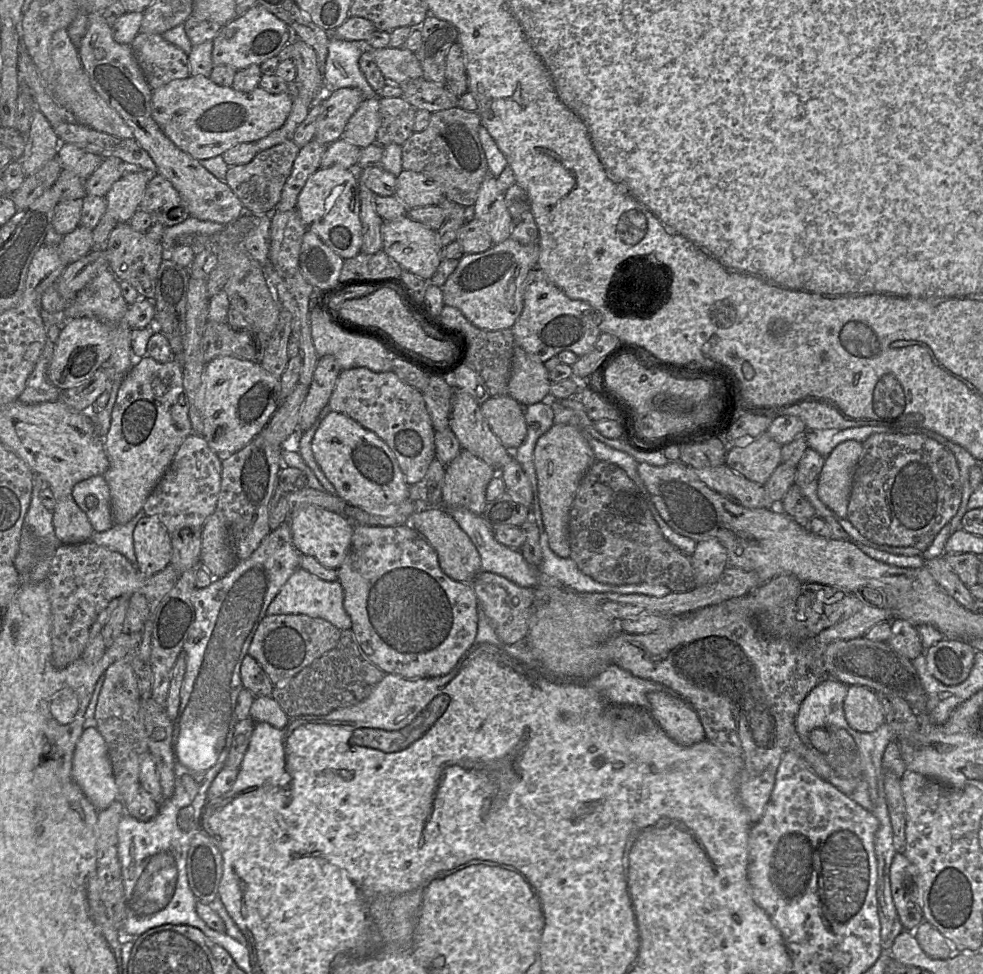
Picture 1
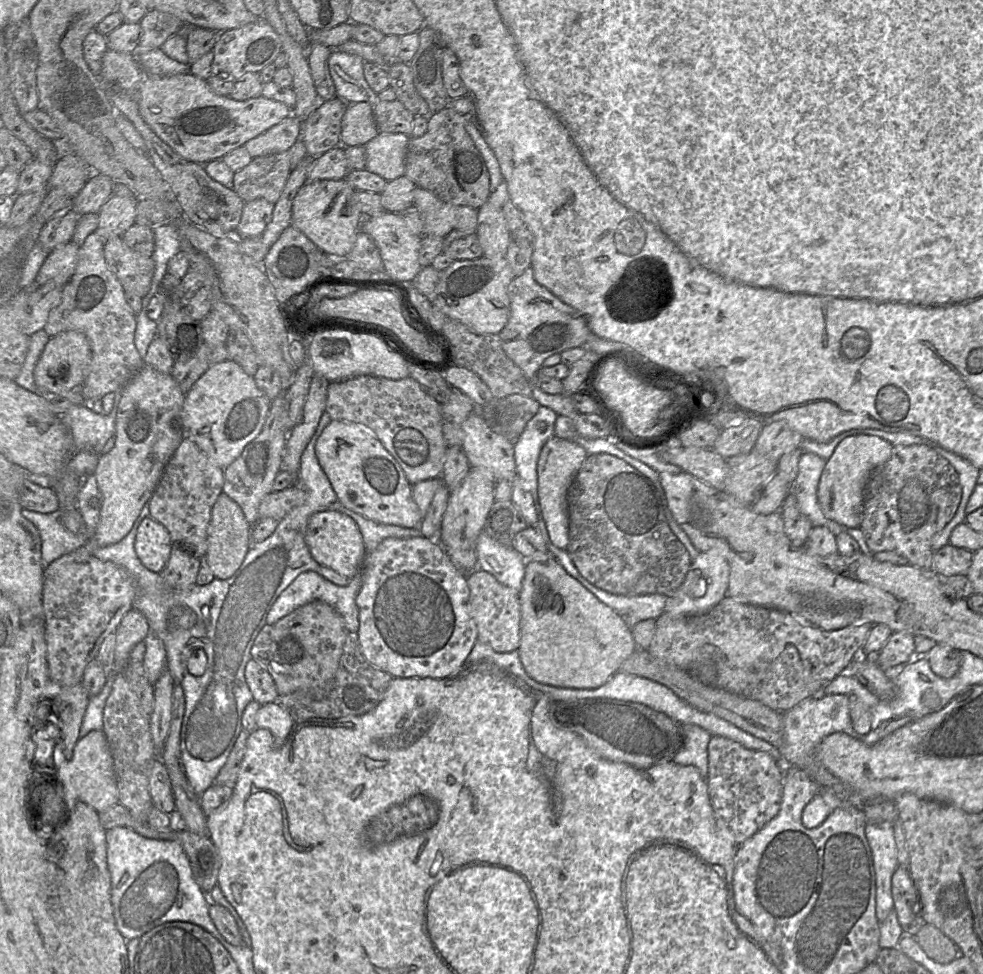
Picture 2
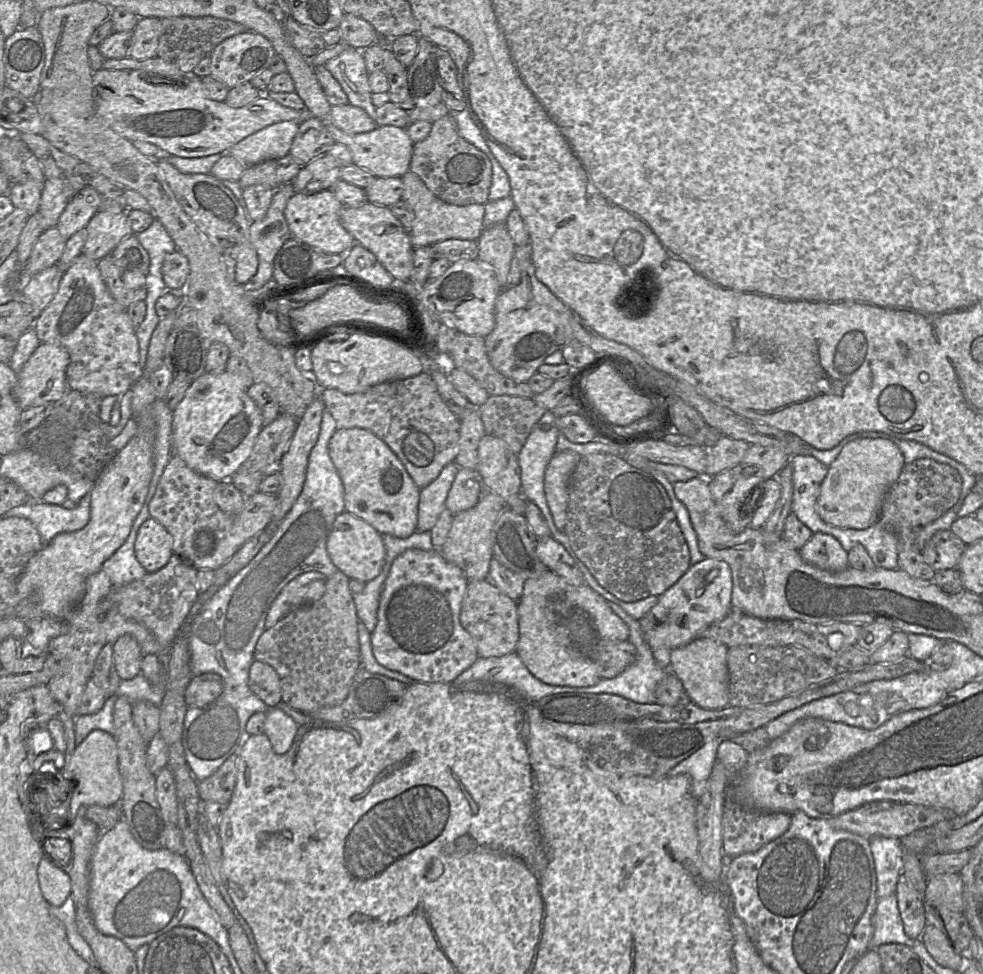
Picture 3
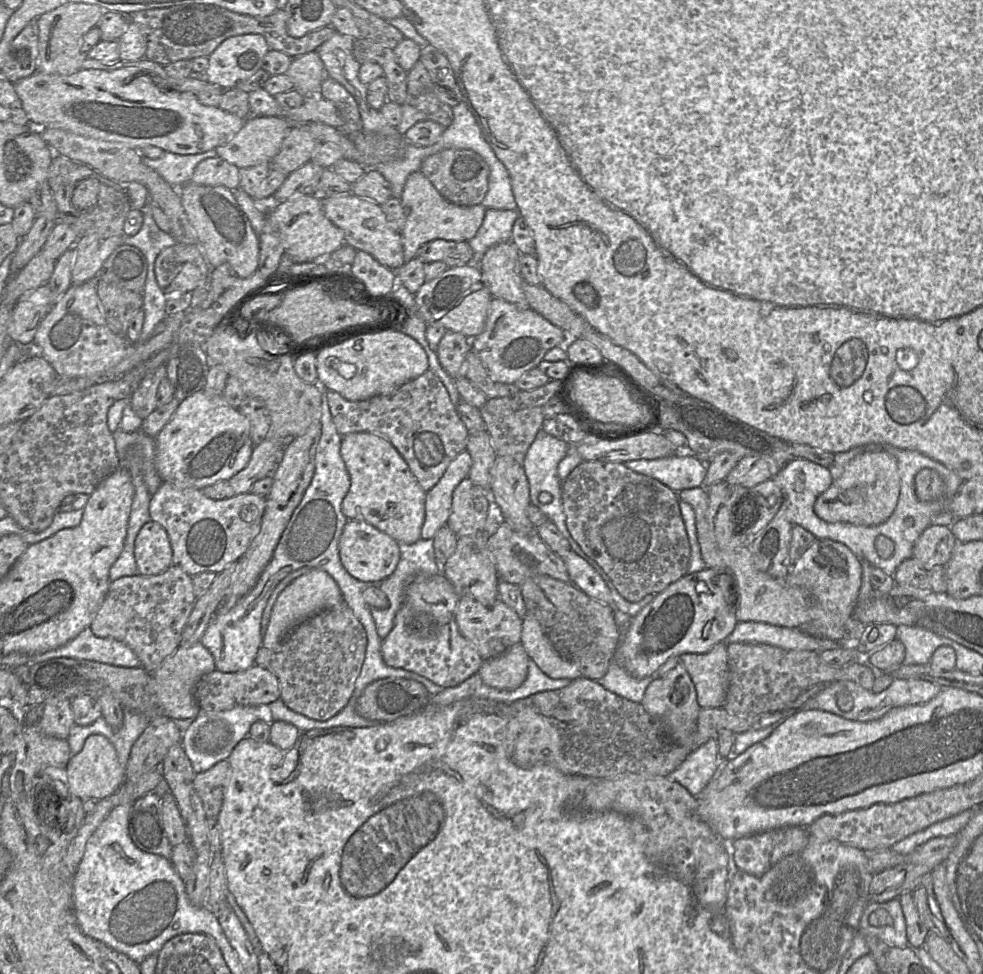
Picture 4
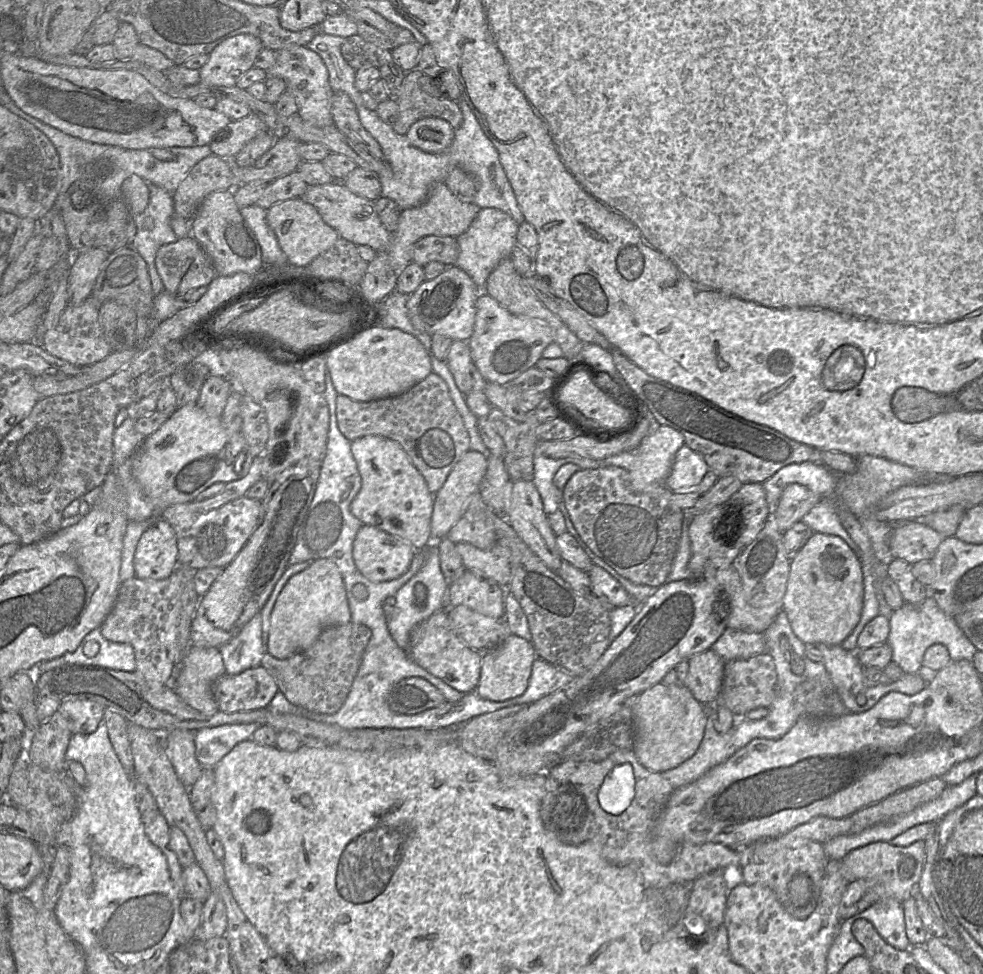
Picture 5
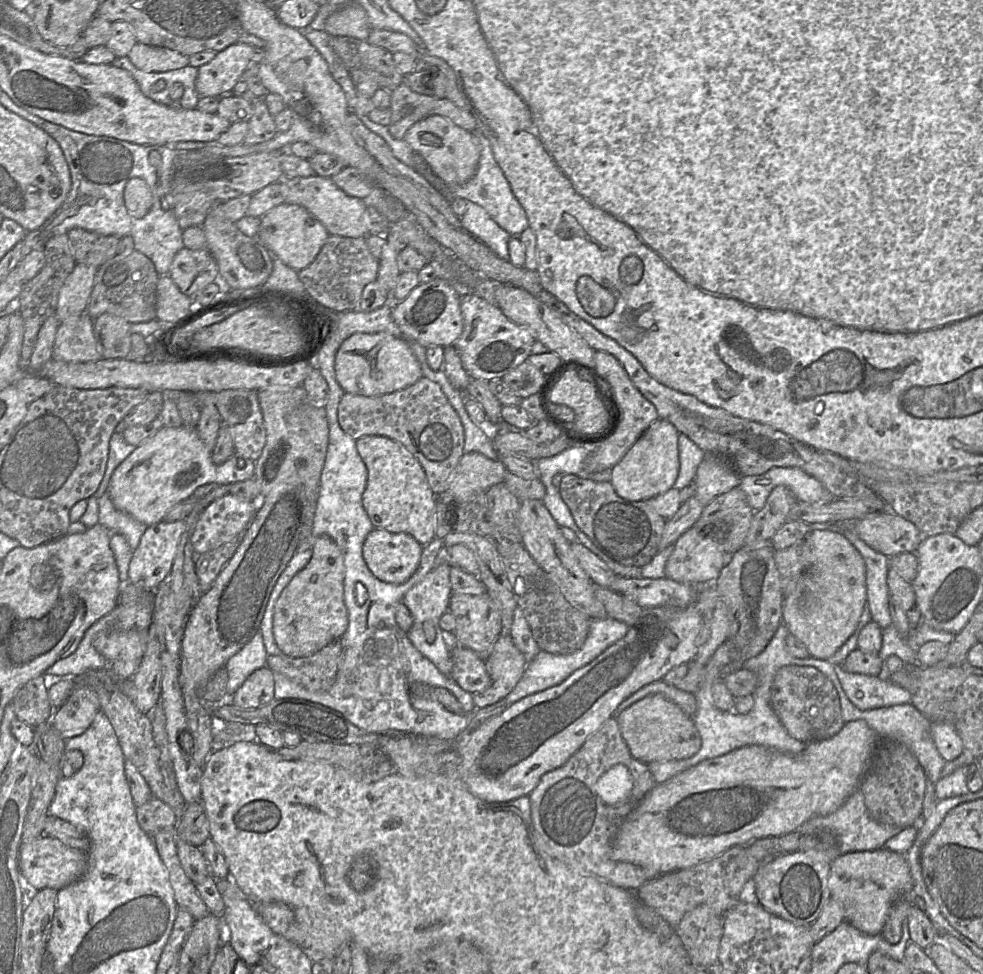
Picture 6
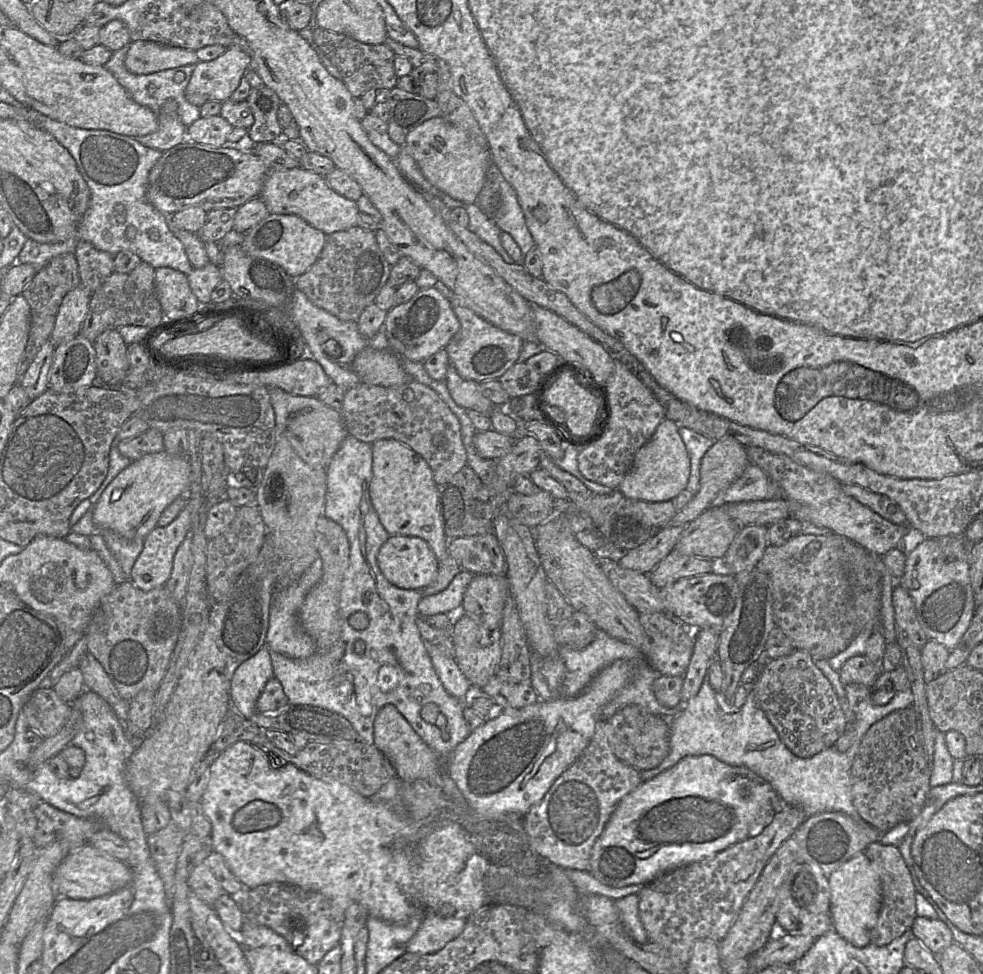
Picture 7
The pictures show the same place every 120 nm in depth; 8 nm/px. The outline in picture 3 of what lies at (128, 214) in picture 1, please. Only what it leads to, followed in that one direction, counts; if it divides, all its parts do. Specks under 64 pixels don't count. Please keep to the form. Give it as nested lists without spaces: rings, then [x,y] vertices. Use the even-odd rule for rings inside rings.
[[[98,211],[86,226],[87,238],[82,254],[95,261],[110,255],[132,233],[126,213]]]

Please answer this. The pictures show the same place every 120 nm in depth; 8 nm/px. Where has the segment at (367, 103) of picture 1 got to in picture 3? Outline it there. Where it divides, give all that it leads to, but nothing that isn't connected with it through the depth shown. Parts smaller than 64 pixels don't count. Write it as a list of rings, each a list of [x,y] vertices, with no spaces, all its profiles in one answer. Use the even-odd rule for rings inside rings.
[[[349,103],[331,106],[327,118],[323,120],[349,134],[370,132],[378,126],[362,108]]]

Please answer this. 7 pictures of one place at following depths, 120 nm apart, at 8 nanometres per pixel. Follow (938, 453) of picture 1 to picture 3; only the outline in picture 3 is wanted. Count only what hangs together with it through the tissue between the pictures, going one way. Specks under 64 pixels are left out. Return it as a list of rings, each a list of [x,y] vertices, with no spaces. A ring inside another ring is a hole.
[[[920,458],[904,465],[898,479],[883,499],[879,517],[890,524],[897,536],[899,569],[918,580],[933,582],[935,571],[924,561],[915,539],[922,527],[942,516],[957,502],[961,489],[960,474],[948,464]]]

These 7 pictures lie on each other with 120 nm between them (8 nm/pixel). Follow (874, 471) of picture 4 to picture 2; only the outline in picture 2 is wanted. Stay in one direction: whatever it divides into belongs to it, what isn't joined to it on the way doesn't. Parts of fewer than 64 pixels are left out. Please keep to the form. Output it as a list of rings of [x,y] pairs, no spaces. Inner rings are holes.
[[[856,434],[844,438],[826,460],[818,485],[817,498],[824,516],[847,528],[859,528],[864,489],[871,472],[887,461],[893,446],[878,436]]]

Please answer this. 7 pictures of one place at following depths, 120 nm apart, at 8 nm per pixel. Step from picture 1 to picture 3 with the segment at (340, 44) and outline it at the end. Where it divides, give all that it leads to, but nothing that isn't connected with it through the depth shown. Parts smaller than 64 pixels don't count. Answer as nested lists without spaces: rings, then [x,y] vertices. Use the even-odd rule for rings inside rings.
[[[348,48],[336,57],[329,59],[324,66],[339,82],[347,95],[349,104],[362,108],[373,120],[376,108],[371,100],[363,53],[355,48]]]

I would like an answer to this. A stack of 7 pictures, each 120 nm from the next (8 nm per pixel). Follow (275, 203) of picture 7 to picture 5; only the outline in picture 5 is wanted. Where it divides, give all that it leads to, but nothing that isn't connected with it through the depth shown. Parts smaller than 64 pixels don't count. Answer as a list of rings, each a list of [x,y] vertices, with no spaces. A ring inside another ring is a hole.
[[[332,181],[322,185],[308,185],[299,197],[313,205],[326,224],[334,228],[341,238],[356,245],[367,245],[377,253],[386,253],[391,242],[391,233],[382,224],[375,201],[350,191],[342,182]]]

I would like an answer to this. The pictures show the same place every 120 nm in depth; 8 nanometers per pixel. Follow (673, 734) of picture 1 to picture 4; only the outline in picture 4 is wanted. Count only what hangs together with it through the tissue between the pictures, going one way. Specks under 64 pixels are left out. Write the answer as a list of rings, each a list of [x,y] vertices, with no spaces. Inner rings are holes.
[[[712,738],[693,750],[667,778],[679,783],[692,796],[697,797],[718,771],[721,762],[718,743]]]

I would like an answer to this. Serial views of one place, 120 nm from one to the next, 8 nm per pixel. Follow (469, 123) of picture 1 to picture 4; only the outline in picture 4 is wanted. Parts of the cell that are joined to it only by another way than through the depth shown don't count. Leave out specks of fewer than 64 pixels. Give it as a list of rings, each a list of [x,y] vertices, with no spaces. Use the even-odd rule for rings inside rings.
[[[450,148],[428,156],[420,171],[447,201],[459,206],[481,204],[488,190],[489,167],[485,160],[470,149]]]

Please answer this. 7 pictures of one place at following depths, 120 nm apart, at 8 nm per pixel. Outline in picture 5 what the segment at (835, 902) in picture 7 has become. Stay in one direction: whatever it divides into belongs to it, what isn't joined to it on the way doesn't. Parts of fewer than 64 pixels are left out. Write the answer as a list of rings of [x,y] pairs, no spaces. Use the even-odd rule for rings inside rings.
[[[918,841],[908,847],[895,847],[887,842],[876,842],[849,852],[841,859],[841,874],[849,882],[858,879],[873,879],[884,887],[884,898],[903,902],[912,896],[921,879],[926,860],[924,841]]]

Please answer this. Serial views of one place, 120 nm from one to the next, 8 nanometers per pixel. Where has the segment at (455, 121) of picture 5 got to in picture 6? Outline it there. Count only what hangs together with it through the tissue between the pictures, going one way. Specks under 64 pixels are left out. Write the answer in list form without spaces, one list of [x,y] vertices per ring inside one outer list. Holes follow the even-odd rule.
[[[403,82],[391,92],[390,110],[391,122],[388,128],[396,139],[403,139],[414,123],[432,115],[447,117],[467,131],[477,129],[475,117],[470,109],[457,107],[447,98],[416,93]]]

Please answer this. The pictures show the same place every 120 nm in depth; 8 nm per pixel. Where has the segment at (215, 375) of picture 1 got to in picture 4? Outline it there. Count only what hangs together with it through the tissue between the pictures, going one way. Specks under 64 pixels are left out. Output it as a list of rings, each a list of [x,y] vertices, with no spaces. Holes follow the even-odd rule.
[[[203,390],[193,393],[183,400],[172,418],[156,436],[154,464],[163,482],[177,488],[202,490],[217,482],[228,482],[248,464],[253,452],[250,424],[237,408],[230,406],[222,395],[210,395]]]

